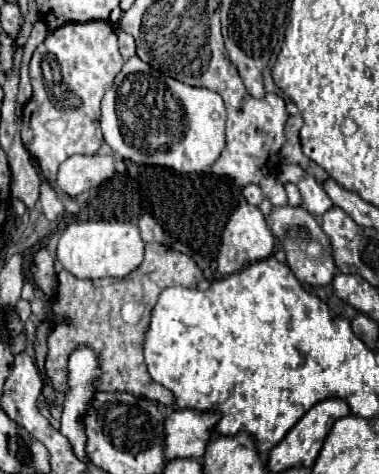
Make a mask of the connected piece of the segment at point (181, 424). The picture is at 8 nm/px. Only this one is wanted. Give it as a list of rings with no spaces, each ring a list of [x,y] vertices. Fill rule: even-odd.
[[[175,410],[165,420],[165,456],[175,458],[203,458],[211,434],[221,420],[217,410]]]

